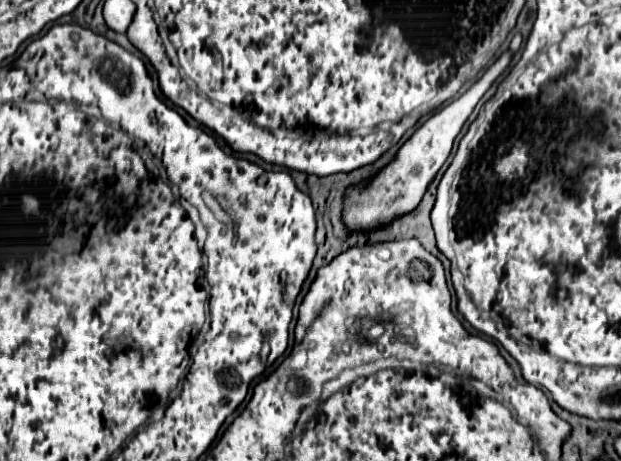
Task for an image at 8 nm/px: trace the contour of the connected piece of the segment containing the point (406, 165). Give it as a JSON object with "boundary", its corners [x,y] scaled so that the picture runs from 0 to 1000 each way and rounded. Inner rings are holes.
{"boundary":[[[821,111],[808,115],[795,132],[795,141],[789,141],[783,150],[783,158],[747,206],[741,206],[738,215],[731,215],[728,223],[721,223],[718,232],[702,241],[683,271],[676,271],[670,280],[670,289],[644,319],[638,345],[628,358],[622,358],[609,375],[609,384],[602,384],[593,401],[586,401],[586,410],[583,406],[573,406],[573,410],[567,406],[560,414],[560,427],[557,427],[557,440],[554,440],[557,445],[554,449],[557,453],[554,458],[554,484],[564,488],[564,497],[570,497],[570,501],[596,497],[596,492],[625,484],[628,475],[670,453],[670,445],[680,436],[680,423],[686,419],[689,397],[699,388],[705,367],[718,354],[718,345],[728,328],[731,302],[744,284],[744,275],[747,275],[750,258],[757,254],[757,245],[763,241],[767,223],[789,193],[789,184],[805,167],[805,158],[818,145],[821,128],[824,128]]]}

